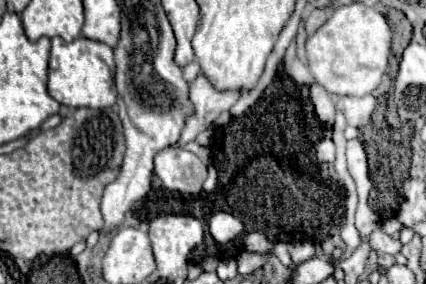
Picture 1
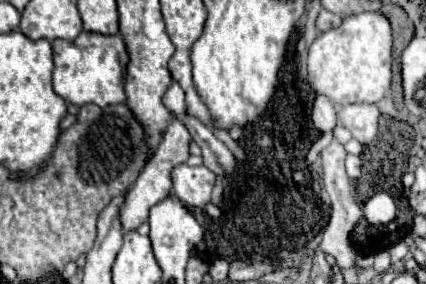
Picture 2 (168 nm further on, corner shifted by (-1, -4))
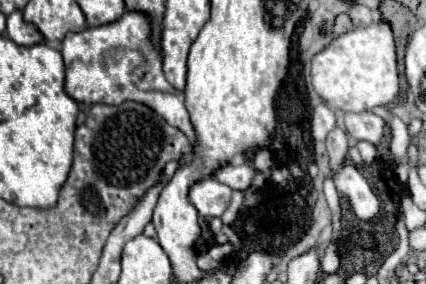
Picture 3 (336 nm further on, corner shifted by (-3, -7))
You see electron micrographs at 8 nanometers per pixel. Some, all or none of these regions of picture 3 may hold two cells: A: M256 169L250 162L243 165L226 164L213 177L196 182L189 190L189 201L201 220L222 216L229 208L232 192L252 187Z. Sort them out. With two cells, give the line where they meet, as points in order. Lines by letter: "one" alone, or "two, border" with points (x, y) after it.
A: two, border (211, 177), (226, 183), (233, 190)

